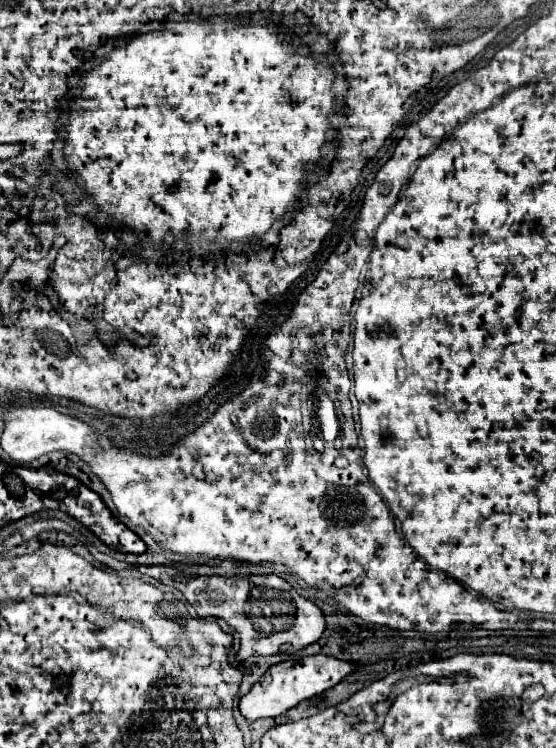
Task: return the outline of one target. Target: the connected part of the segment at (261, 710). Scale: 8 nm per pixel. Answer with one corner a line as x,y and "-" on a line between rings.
310,655
310,657
302,657
300,661
284,661
284,663
272,665
266,671
266,675
240,699
240,713
248,721
256,721
264,717
278,717
286,713
288,709
296,707
300,701
306,701
334,687
352,669
354,669
352,663
336,659
336,657
328,657
328,655

